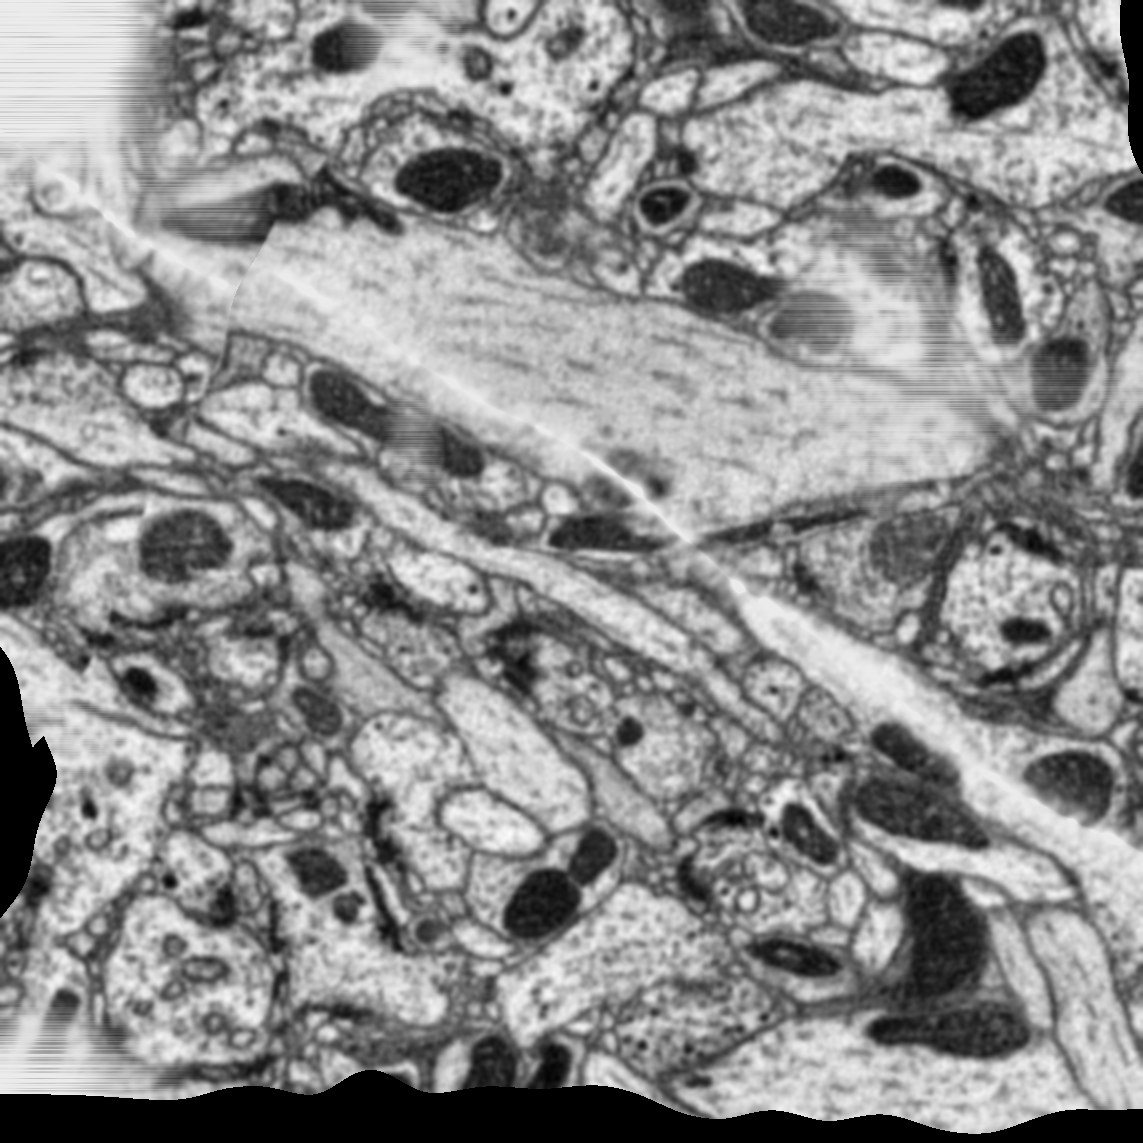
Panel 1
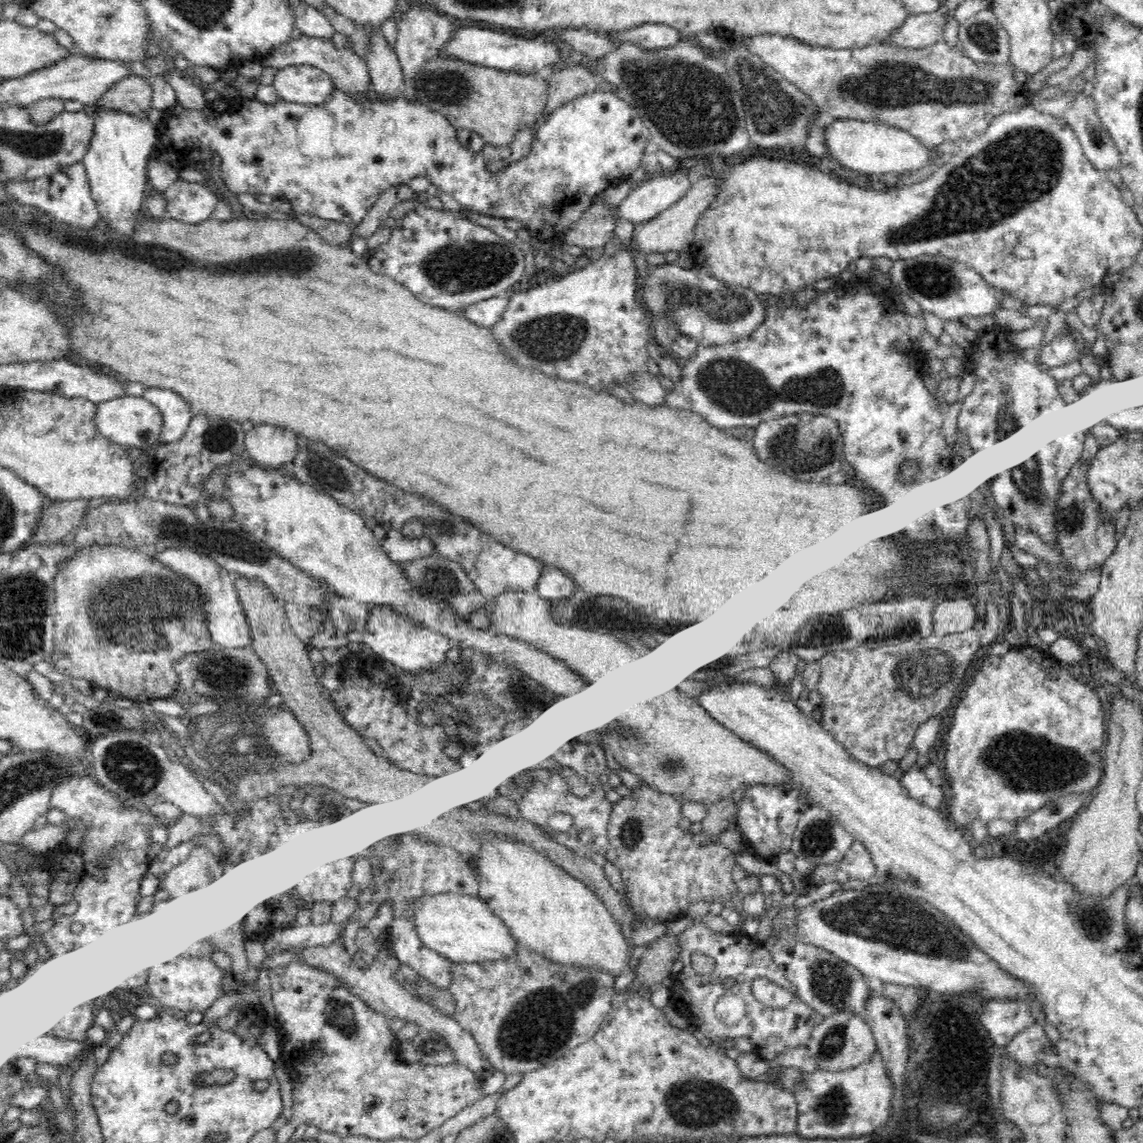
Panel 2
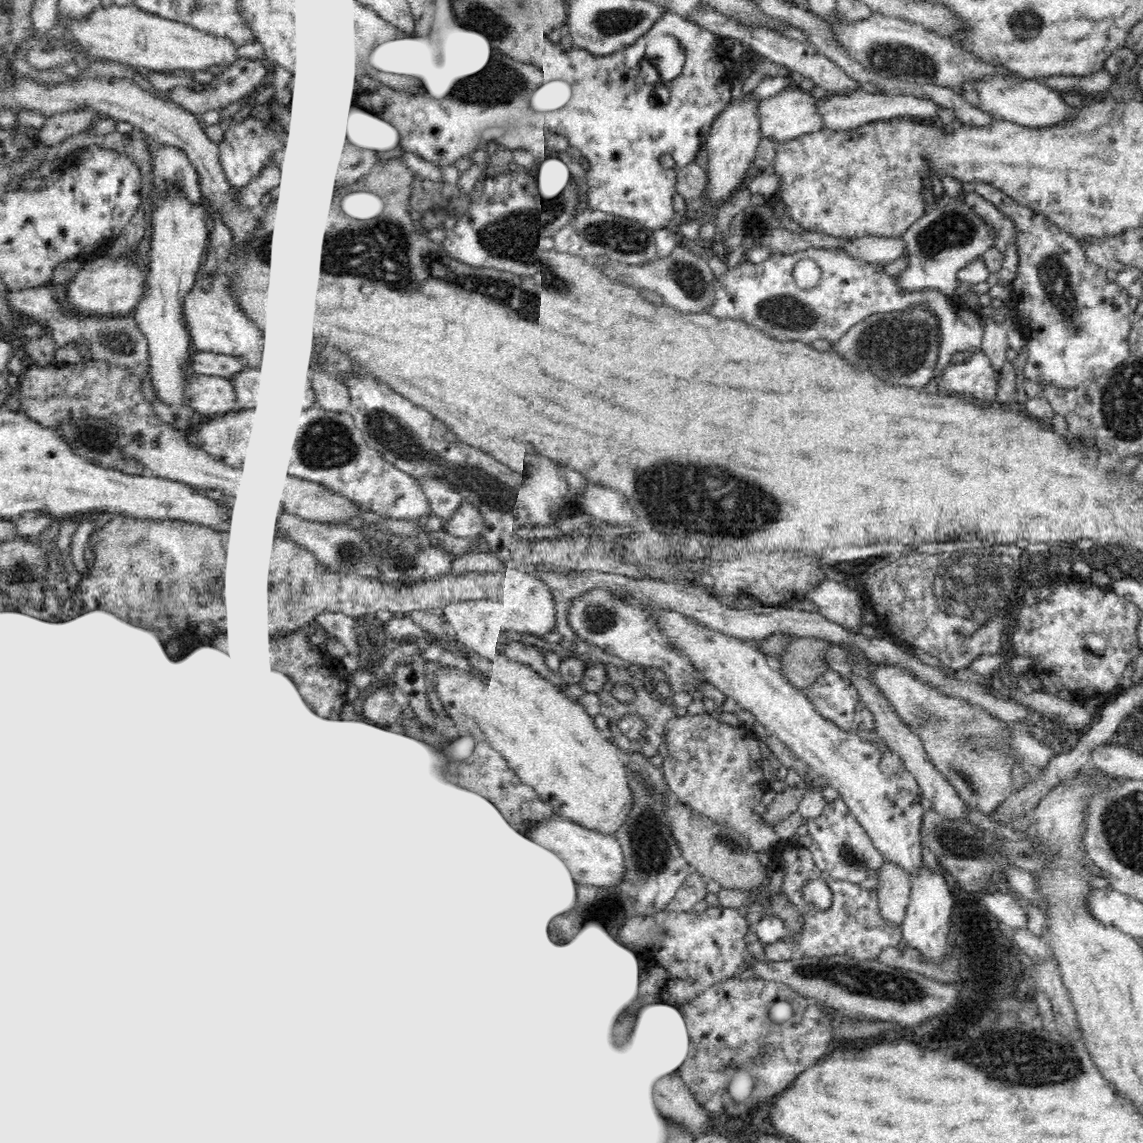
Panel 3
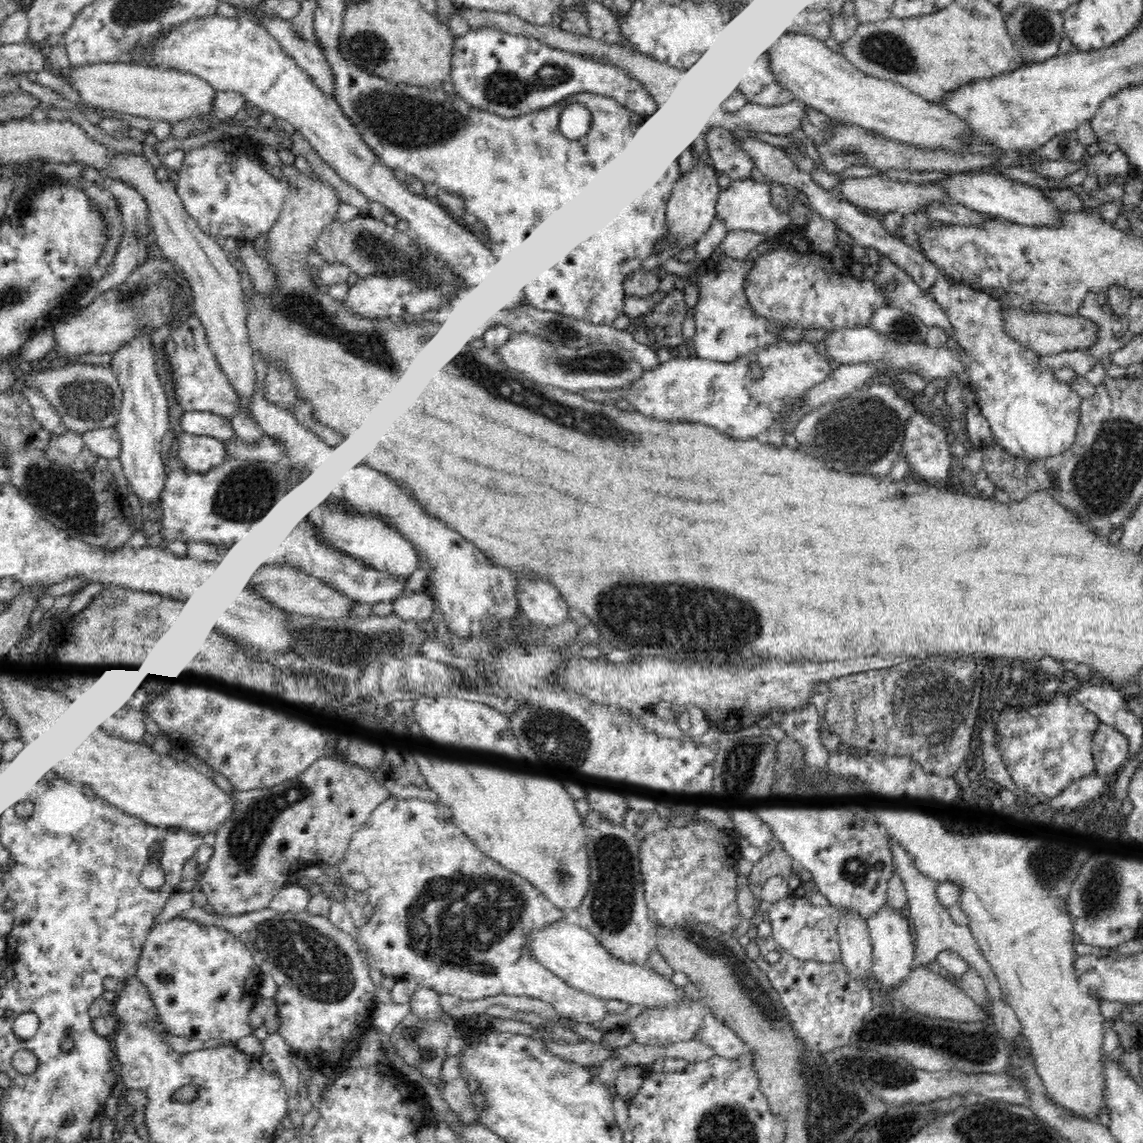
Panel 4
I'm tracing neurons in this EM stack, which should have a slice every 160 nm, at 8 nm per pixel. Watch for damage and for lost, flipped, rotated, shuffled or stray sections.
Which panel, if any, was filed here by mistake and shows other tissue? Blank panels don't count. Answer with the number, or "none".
none

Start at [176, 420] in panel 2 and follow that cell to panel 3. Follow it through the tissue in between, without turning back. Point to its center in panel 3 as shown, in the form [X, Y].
[253, 388]

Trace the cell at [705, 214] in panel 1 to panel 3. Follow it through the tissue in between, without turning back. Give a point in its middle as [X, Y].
[883, 251]

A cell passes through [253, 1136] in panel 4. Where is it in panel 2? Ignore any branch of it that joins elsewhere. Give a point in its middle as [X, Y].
[215, 1083]

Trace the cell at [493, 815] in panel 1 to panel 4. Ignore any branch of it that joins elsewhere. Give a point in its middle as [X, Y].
[570, 952]

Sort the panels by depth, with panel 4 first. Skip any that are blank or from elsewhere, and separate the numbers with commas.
4, 3, 1, 2

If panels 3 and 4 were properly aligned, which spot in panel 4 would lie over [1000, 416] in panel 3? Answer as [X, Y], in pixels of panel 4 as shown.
[958, 515]

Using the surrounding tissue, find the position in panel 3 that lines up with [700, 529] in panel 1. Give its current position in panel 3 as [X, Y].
[776, 556]

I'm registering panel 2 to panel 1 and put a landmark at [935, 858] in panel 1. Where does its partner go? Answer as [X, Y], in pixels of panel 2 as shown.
[935, 979]

